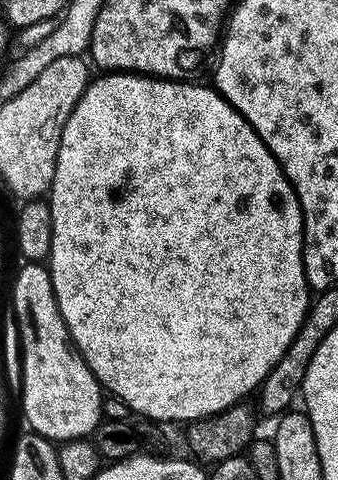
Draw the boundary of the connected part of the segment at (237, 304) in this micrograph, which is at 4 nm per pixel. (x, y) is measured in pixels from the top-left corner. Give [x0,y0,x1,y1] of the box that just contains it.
[48,73,312,421]

